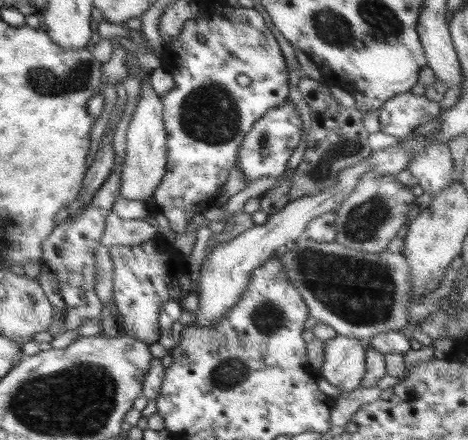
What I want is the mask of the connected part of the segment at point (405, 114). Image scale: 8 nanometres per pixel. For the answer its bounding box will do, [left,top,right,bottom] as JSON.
[379,91,441,137]

